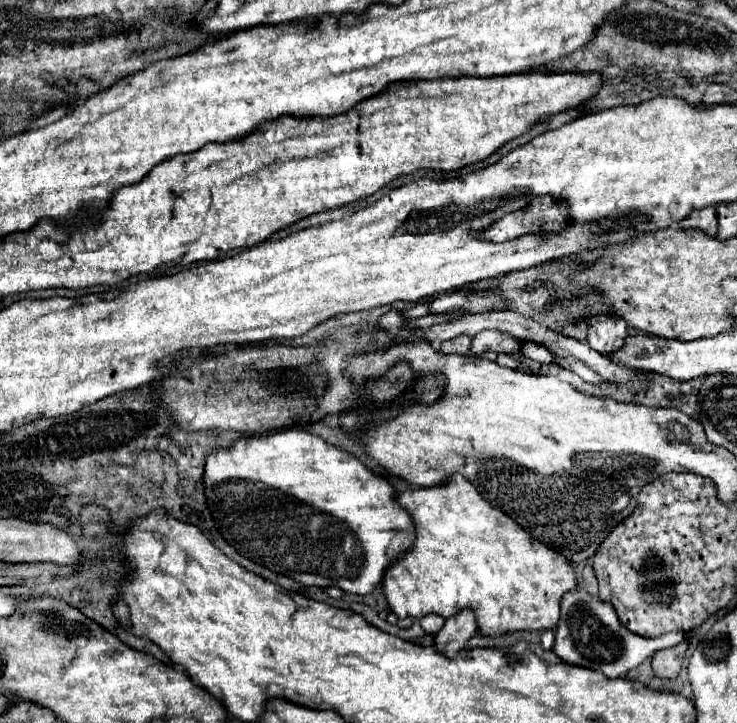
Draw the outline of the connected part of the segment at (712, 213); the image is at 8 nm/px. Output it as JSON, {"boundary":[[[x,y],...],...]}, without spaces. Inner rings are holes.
{"boundary":[[[708,206],[708,208],[700,208],[700,210],[692,210],[690,216],[686,216],[680,224],[682,230],[702,230],[708,236],[716,236],[716,208]]]}

